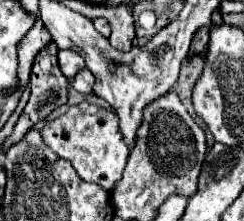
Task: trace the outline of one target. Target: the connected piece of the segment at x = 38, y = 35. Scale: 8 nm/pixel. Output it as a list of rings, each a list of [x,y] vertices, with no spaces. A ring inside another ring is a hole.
[[[37,17],[35,25],[27,31],[27,35],[19,43],[19,69],[17,69],[17,77],[21,79],[21,89],[23,91],[25,91],[27,83],[29,83],[31,67],[33,67],[33,59],[35,59],[37,51],[47,47],[49,43],[51,43],[51,35],[49,35],[49,31],[45,31],[45,25],[41,23],[41,17]]]

